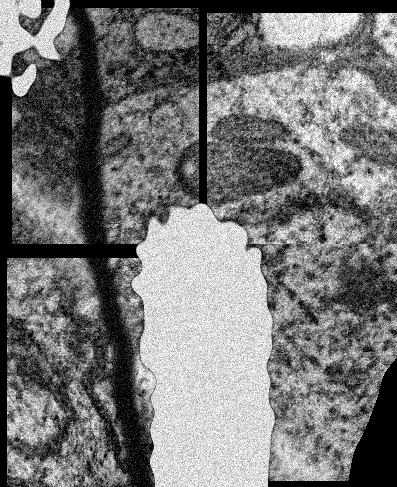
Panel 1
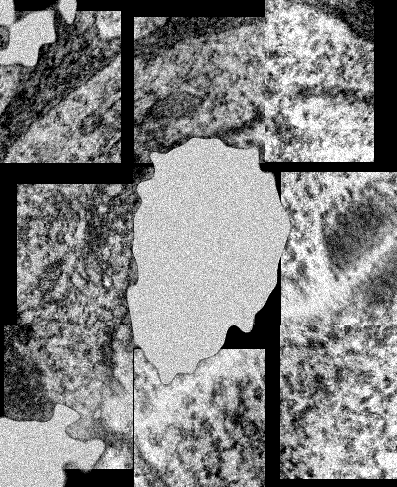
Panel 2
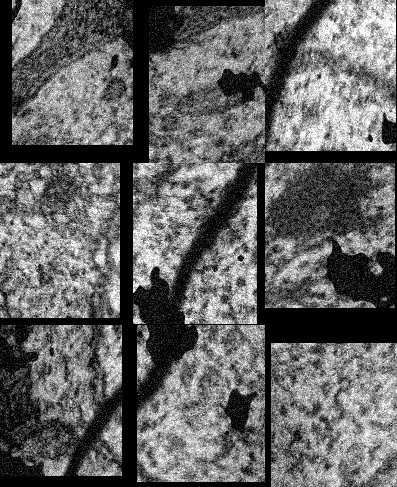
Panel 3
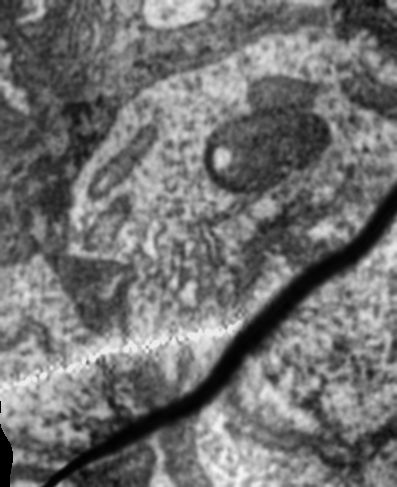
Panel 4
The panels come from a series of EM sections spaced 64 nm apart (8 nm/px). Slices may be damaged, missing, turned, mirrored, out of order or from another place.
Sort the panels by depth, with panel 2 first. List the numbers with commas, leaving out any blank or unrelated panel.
2, 3, 1, 4

